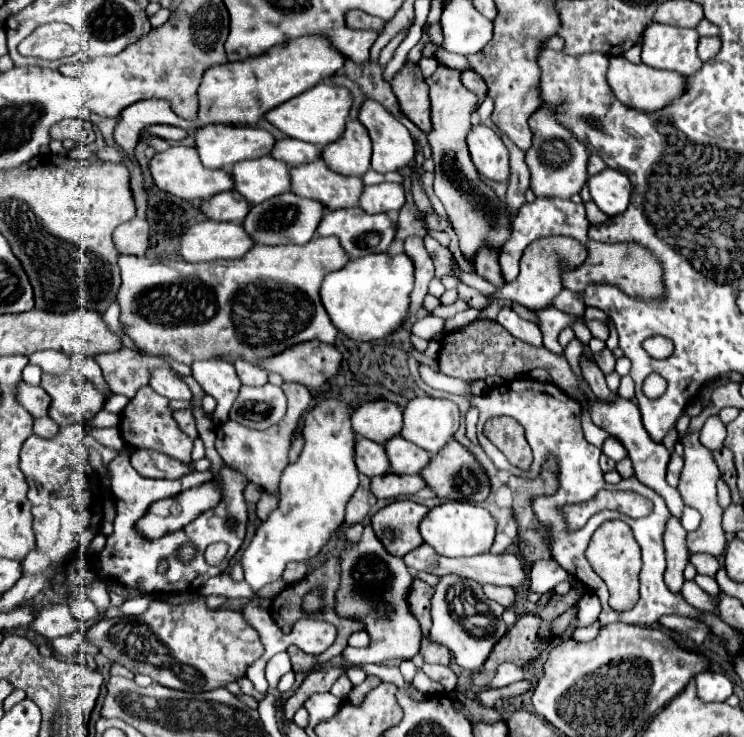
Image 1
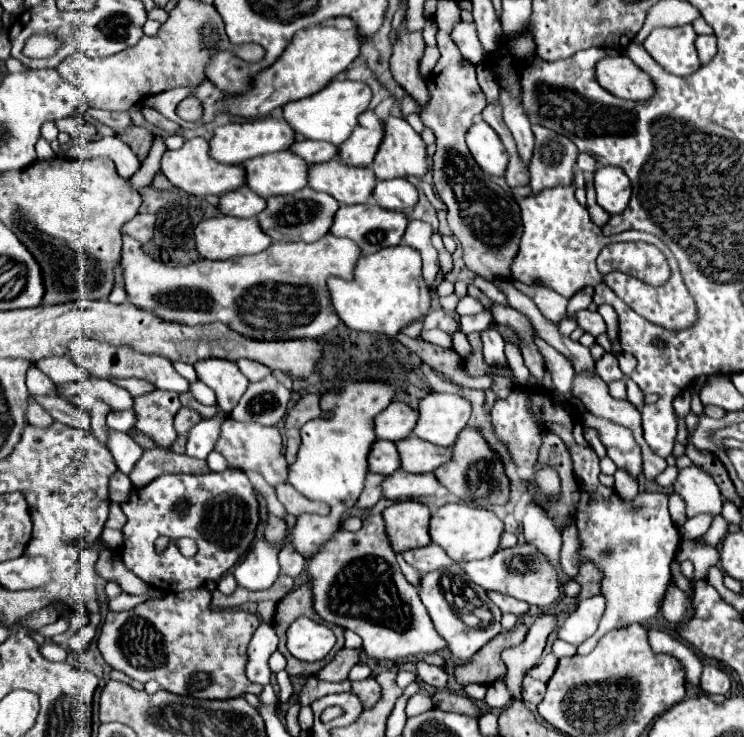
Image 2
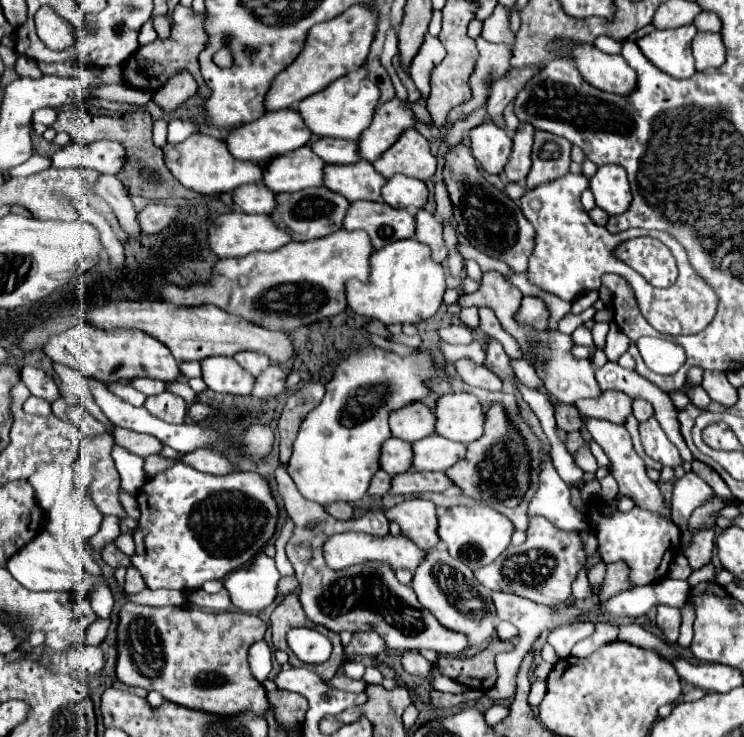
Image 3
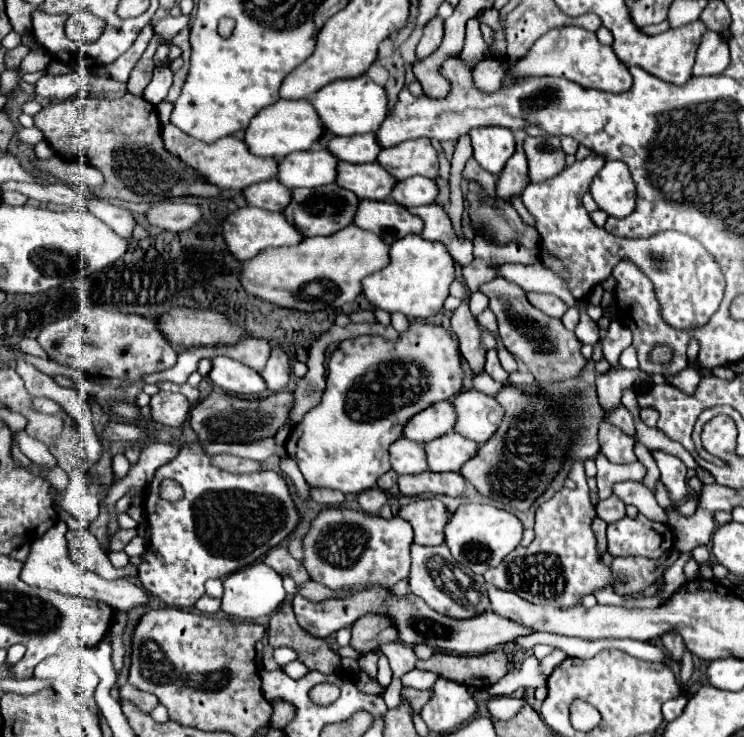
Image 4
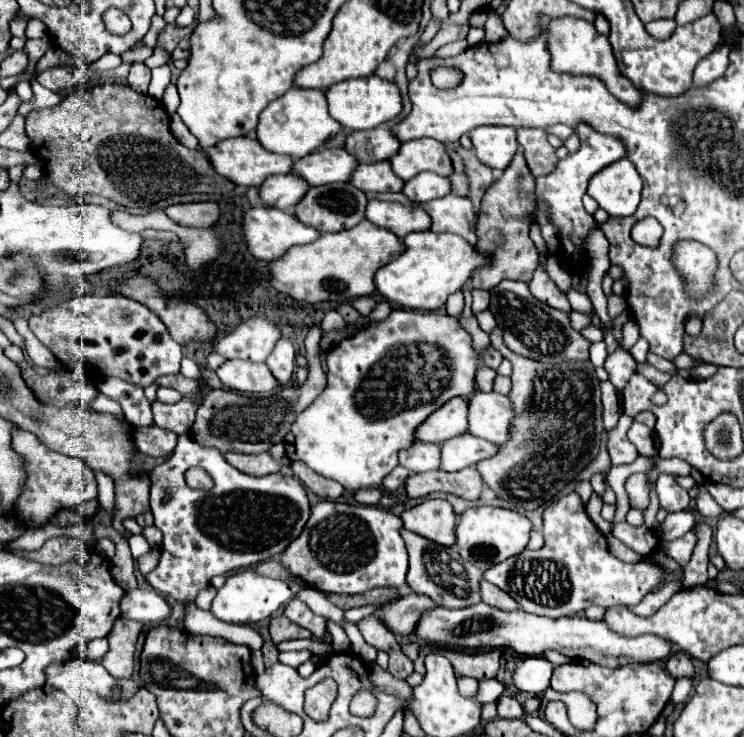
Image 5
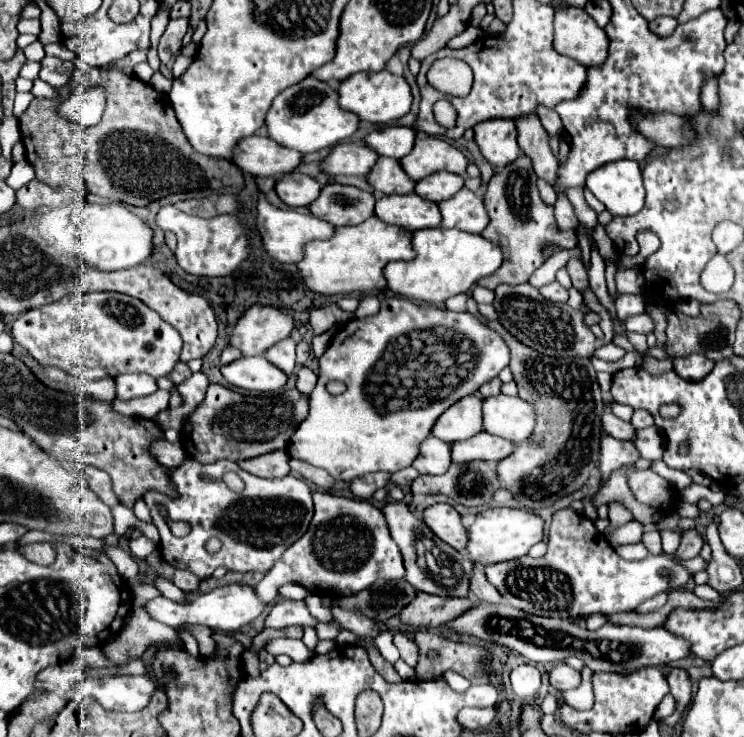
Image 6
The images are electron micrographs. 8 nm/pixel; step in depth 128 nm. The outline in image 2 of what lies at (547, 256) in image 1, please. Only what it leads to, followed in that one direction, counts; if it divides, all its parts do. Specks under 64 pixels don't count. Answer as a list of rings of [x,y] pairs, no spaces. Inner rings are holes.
[[[518,284],[518,290],[522,294],[526,294],[526,296],[530,296],[536,302],[538,310],[542,312],[542,316],[548,318],[550,322],[558,324],[560,320],[566,318],[566,304],[568,304],[568,300],[564,300],[560,294],[552,292],[550,288],[536,288],[536,286],[522,286],[522,284]],[[469,295],[464,296],[460,299],[456,307],[456,312],[460,315],[474,315],[483,310],[481,302],[472,298]]]

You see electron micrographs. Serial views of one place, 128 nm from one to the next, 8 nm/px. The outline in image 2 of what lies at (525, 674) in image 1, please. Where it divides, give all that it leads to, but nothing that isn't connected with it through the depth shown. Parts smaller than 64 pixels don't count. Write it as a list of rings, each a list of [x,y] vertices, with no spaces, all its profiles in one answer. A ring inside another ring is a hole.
[[[546,654],[546,656],[542,658],[540,666],[536,666],[532,672],[528,672],[528,676],[538,678],[538,680],[542,680],[542,682],[548,682],[548,680],[552,678],[554,670],[556,670],[556,662],[558,662],[558,660],[556,660],[552,654]],[[468,684],[468,686],[462,686],[462,694],[468,696],[468,698],[472,698],[472,700],[484,700],[486,690],[488,690],[488,686],[482,686],[482,684]]]

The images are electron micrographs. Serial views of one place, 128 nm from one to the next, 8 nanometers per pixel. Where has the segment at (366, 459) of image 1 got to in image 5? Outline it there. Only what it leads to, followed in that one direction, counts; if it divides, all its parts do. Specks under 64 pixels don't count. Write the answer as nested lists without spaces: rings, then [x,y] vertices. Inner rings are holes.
[[[416,442],[412,448],[400,452],[400,464],[414,474],[428,472],[428,470],[440,470],[440,444],[430,442]]]

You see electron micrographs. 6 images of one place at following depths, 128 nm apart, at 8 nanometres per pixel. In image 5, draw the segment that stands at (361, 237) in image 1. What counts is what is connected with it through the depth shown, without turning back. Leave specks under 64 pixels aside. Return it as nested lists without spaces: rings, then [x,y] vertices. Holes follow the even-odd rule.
[[[370,200],[366,208],[366,220],[382,224],[382,228],[392,230],[396,236],[404,238],[410,232],[430,230],[430,216],[418,204],[400,202],[378,202]]]

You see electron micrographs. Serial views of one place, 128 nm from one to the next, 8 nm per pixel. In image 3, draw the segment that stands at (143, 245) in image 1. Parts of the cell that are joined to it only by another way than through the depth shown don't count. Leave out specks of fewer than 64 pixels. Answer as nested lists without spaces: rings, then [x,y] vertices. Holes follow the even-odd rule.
[[[148,204],[142,212],[138,212],[138,224],[142,234],[156,234],[164,230],[172,220],[176,220],[178,214],[180,214],[178,206]]]

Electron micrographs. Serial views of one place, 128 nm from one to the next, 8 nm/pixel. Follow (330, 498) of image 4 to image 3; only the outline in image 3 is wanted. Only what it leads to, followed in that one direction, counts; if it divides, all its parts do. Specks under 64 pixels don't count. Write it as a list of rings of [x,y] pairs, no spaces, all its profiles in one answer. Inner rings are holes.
[[[332,502],[332,504],[326,504],[324,506],[326,512],[338,520],[348,520],[352,518],[352,506],[348,502]]]

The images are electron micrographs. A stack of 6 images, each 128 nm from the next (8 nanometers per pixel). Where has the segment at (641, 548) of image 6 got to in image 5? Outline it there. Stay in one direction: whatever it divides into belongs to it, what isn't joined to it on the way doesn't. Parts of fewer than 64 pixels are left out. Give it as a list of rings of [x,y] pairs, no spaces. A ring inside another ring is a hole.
[[[612,534],[608,536],[608,548],[610,548],[610,552],[612,552],[616,558],[620,558],[620,560],[624,560],[624,562],[638,562],[638,560],[644,560],[644,556],[640,556],[640,554],[634,552],[632,548],[620,544],[620,540],[614,538]]]

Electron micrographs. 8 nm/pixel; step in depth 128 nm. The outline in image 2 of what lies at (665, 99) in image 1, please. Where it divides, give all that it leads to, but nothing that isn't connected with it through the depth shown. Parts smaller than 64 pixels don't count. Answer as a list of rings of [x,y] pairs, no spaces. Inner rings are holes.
[[[606,56],[600,62],[596,62],[596,80],[610,94],[626,100],[648,100],[654,92],[650,76],[642,72],[628,56]]]

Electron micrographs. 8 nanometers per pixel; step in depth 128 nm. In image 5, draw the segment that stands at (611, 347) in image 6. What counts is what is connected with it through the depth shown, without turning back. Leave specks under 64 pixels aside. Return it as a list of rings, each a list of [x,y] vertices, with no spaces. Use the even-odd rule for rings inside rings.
[[[616,348],[612,354],[608,354],[604,368],[610,372],[610,382],[618,390],[624,390],[628,378],[636,372],[636,362],[624,348]]]

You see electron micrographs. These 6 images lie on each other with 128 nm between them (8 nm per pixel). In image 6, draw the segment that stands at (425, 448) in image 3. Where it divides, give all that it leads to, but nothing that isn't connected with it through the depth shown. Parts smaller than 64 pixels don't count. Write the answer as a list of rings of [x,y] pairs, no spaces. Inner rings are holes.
[[[480,432],[470,440],[454,442],[452,444],[452,460],[454,462],[468,462],[468,460],[486,460],[486,462],[500,462],[510,456],[514,444],[500,436]]]

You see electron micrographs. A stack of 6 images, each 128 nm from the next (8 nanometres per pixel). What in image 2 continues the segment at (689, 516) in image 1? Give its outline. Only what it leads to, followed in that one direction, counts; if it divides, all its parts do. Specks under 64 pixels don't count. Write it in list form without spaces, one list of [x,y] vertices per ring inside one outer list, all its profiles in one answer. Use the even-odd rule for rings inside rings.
[[[700,514],[700,516],[696,516],[696,518],[688,518],[686,522],[684,522],[684,526],[680,528],[680,534],[682,534],[682,538],[700,538],[702,534],[706,534],[706,530],[710,528],[710,524],[712,524],[712,520],[714,520],[714,516],[712,514]]]

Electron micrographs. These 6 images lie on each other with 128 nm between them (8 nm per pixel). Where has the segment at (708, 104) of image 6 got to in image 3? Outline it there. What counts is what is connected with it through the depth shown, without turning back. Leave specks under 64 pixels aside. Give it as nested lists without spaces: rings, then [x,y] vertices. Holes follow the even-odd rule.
[[[698,32],[692,40],[692,52],[698,72],[718,68],[726,62],[726,48],[722,44],[722,36],[714,32]]]

